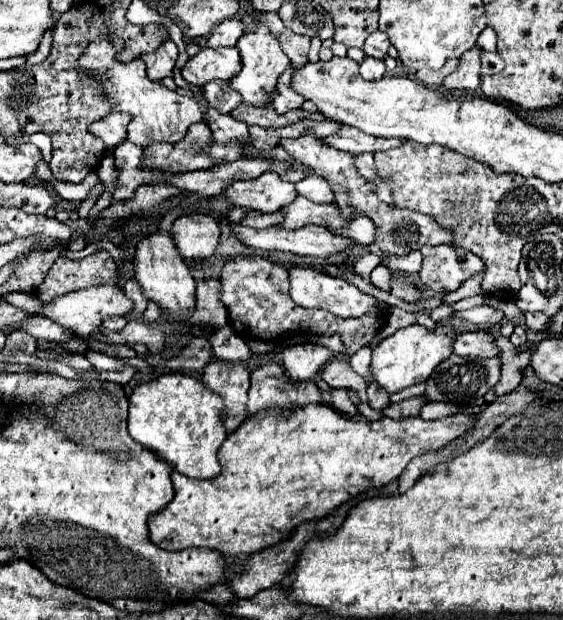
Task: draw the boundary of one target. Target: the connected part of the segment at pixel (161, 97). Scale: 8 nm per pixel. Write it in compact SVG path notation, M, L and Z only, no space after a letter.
M101 35L91 41L85 49L85 55L77 59L77 69L87 73L93 81L99 83L99 95L109 97L111 109L131 115L131 123L127 127L127 139L139 147L153 145L159 141L177 143L187 135L189 125L203 121L203 113L193 97L181 97L175 91L167 89L159 81L151 81L145 73L143 61L137 57L129 63L119 61L117 55L123 49L123 39Z

